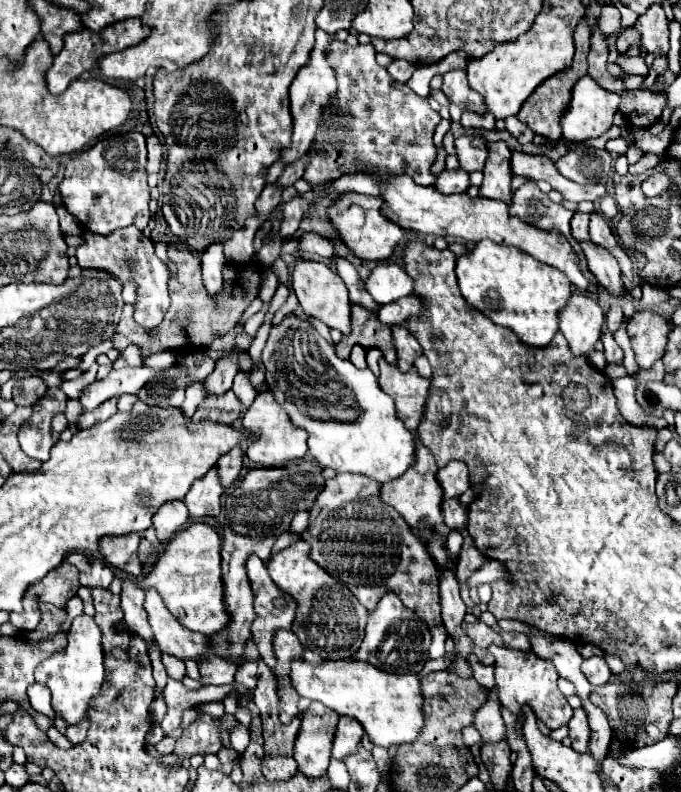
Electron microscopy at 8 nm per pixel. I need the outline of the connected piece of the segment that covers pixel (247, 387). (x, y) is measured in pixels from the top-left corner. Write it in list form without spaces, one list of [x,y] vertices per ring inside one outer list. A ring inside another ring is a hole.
[[[238,372],[238,376],[234,378],[232,390],[234,390],[234,394],[238,396],[238,400],[242,402],[244,408],[248,408],[254,402],[254,398],[256,398],[256,390],[250,384],[250,380],[246,378],[246,372]]]

